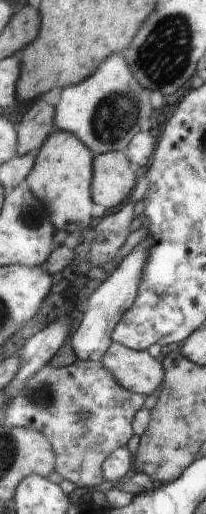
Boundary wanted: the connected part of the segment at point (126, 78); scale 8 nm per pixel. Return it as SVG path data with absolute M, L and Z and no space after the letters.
M123 52L113 54L103 62L103 70L99 70L99 74L91 74L87 82L67 86L61 92L60 102L54 107L55 129L74 134L95 154L125 152L143 124L155 114L151 94L153 92L135 82Z

